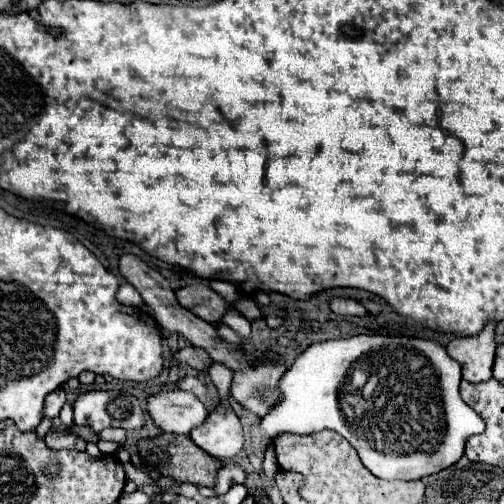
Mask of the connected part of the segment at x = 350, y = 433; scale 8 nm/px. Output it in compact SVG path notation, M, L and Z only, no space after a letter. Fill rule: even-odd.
M357 334L357 336L345 338L345 340L327 340L327 342L311 344L311 346L295 360L295 364L285 372L285 376L281 378L281 382L279 382L279 390L281 390L281 400L279 400L279 404L273 406L271 412L269 412L265 418L261 418L261 420L257 422L257 426L253 426L253 430L251 430L253 448L255 448L257 452L265 452L265 448L271 444L271 438L273 438L275 434L279 434L279 432L313 434L313 432L321 432L321 430L329 428L329 430L339 432L343 438L347 438L347 440L355 446L355 450L357 450L357 454L359 454L359 458L361 458L361 462L363 462L363 466L365 466L373 476L383 478L383 480L417 480L417 478L421 480L421 478L425 478L425 476L431 476L431 474L435 474L435 472L441 472L441 470L453 466L453 464L463 456L465 442L467 442L473 434L481 434L481 432L485 430L485 422L481 420L481 416L479 416L477 412L473 412L473 408L469 408L469 406L461 400L461 396L459 396L459 382L461 382L461 366L445 352L445 346L441 346L439 342L433 342L433 340L415 338L415 336ZM363 360L365 360L365 362L369 360L369 368L373 368L373 370L369 372L369 382L367 382L367 388L365 388L367 392L365 392L365 390L351 392L351 394L347 394L345 404L343 404L343 388L341 388L341 386L347 382L347 378L349 378L349 374L353 372L353 368L359 366L359 362L363 362Z

